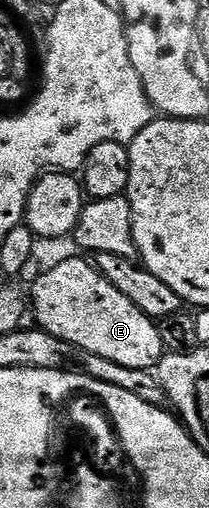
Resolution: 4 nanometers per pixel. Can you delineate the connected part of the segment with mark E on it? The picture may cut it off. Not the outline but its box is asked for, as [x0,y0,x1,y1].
[32,258,164,372]

